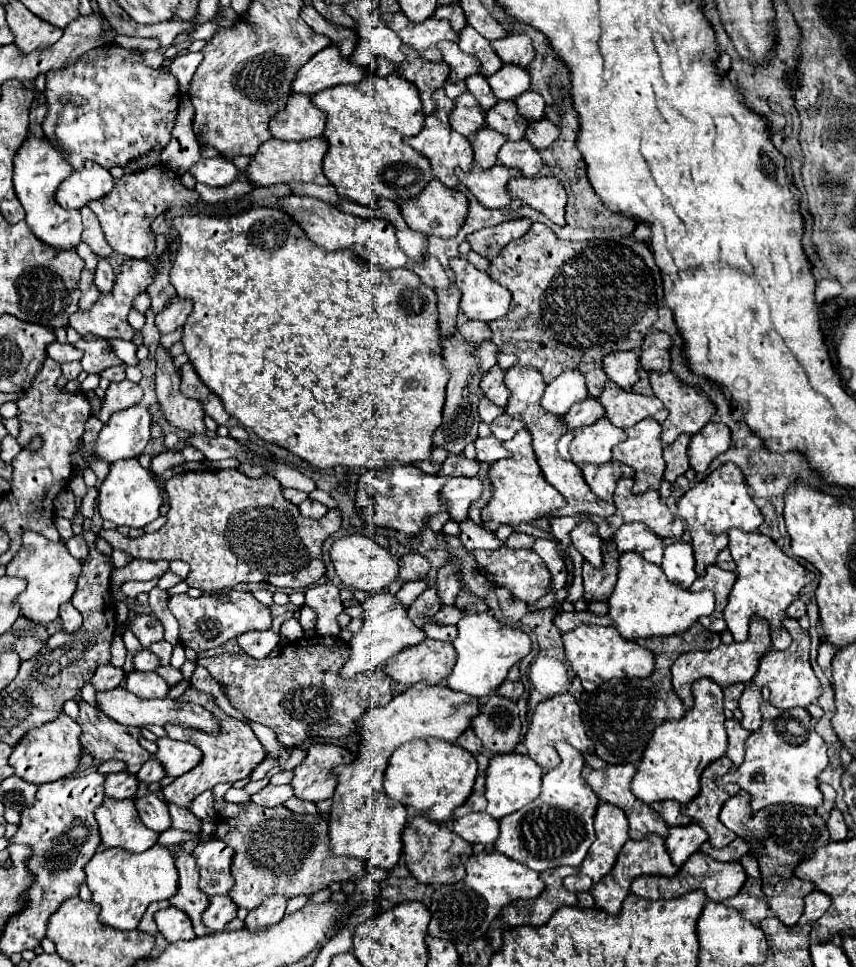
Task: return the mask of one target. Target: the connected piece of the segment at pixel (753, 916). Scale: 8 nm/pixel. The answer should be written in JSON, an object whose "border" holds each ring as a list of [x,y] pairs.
{"border":[[[744,855],[740,859],[748,879],[744,883],[744,887],[740,889],[740,893],[736,897],[730,897],[726,901],[722,901],[726,907],[734,907],[742,913],[744,919],[752,921],[752,923],[760,923],[762,919],[766,919],[770,915],[770,907],[766,903],[766,895],[762,891],[762,879],[760,879],[760,871],[758,871],[758,861],[754,859],[754,855]]]}

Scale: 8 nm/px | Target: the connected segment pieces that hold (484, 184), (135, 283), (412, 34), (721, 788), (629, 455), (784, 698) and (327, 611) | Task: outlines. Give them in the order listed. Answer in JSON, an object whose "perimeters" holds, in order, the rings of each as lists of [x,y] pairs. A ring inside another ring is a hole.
{"perimeters":[[[[494,165],[492,169],[478,169],[472,173],[462,173],[460,181],[474,193],[474,197],[488,209],[502,209],[512,199],[506,191],[510,177],[516,177],[518,171],[506,165]]],[[[128,259],[124,261],[124,265],[120,267],[120,273],[116,277],[114,283],[114,291],[110,291],[110,295],[102,295],[90,309],[86,311],[76,311],[70,317],[70,327],[74,327],[80,335],[86,335],[84,339],[94,339],[94,337],[102,337],[102,339],[132,339],[136,335],[136,331],[128,325],[126,317],[128,311],[132,309],[132,301],[144,293],[148,289],[148,285],[154,279],[154,271],[156,271],[156,263],[148,263],[146,259],[138,261],[138,259]],[[92,333],[92,335],[88,335]]],[[[402,11],[396,15],[382,15],[386,19],[386,25],[398,33],[402,43],[414,47],[426,61],[442,61],[442,53],[438,51],[438,41],[458,41],[458,33],[450,27],[450,23],[442,19],[426,19],[426,23],[410,23]]],[[[710,767],[702,773],[702,779],[700,779],[700,793],[696,799],[692,799],[688,805],[682,805],[682,813],[692,817],[706,833],[708,833],[708,841],[716,847],[716,849],[722,849],[726,847],[728,843],[732,843],[736,839],[736,835],[726,829],[720,819],[718,819],[718,813],[724,805],[726,799],[730,799],[734,793],[740,791],[740,787],[736,785],[716,785],[714,779],[710,779]]],[[[642,419],[634,427],[624,429],[628,439],[614,447],[612,455],[624,465],[636,471],[634,493],[644,493],[648,489],[660,489],[660,481],[666,469],[662,459],[662,427],[654,419]]],[[[784,619],[784,627],[788,629],[788,633],[792,635],[792,645],[786,651],[768,651],[762,659],[760,659],[760,667],[758,673],[754,677],[754,681],[758,685],[766,685],[770,689],[770,703],[778,709],[790,709],[790,707],[808,707],[810,703],[814,703],[820,695],[822,695],[822,685],[816,679],[808,655],[810,655],[810,635],[808,631],[804,631],[800,627],[800,623],[796,619]]],[[[322,583],[306,591],[306,605],[318,613],[318,625],[316,625],[318,635],[328,635],[328,637],[340,635],[336,615],[342,613],[344,607],[338,593],[340,589],[334,587],[332,583]]]]}

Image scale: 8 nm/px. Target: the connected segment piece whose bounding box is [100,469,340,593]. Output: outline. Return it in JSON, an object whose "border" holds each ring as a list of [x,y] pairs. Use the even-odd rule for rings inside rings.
{"border":[[[216,469],[216,471],[186,471],[174,475],[166,481],[166,491],[170,497],[170,511],[166,523],[160,531],[142,535],[138,539],[128,539],[120,531],[100,531],[100,537],[106,539],[114,549],[122,549],[138,559],[182,559],[190,565],[186,583],[204,593],[214,593],[224,587],[234,587],[238,583],[258,583],[266,581],[276,587],[310,587],[326,573],[322,561],[324,541],[340,529],[338,511],[328,511],[330,515],[322,519],[306,519],[300,515],[298,507],[284,499],[282,485],[270,477],[262,475],[260,479],[250,479],[238,469]]]}

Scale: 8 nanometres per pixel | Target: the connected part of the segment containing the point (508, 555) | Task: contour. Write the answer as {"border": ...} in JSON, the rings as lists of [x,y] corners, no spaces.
{"border":[[[502,545],[496,551],[478,549],[478,551],[472,551],[472,553],[474,553],[478,565],[482,565],[482,569],[486,573],[496,575],[496,583],[508,587],[510,593],[516,599],[520,599],[520,601],[524,601],[528,605],[534,605],[540,597],[544,597],[548,593],[548,585],[550,585],[552,577],[548,573],[548,567],[542,561],[542,557],[538,553],[534,553],[532,549],[508,549],[506,545]]]}

